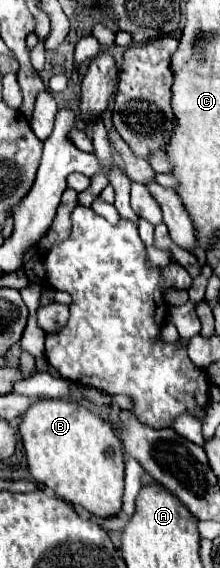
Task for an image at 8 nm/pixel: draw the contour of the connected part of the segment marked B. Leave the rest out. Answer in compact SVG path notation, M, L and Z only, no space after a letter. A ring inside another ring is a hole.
M40 399L34 405L30 405L30 409L22 415L18 431L22 435L24 451L28 457L28 469L38 483L50 487L56 497L62 497L68 503L82 505L94 515L110 517L120 511L124 491L124 449L120 437L100 415L92 415L90 409L78 405L76 401Z

